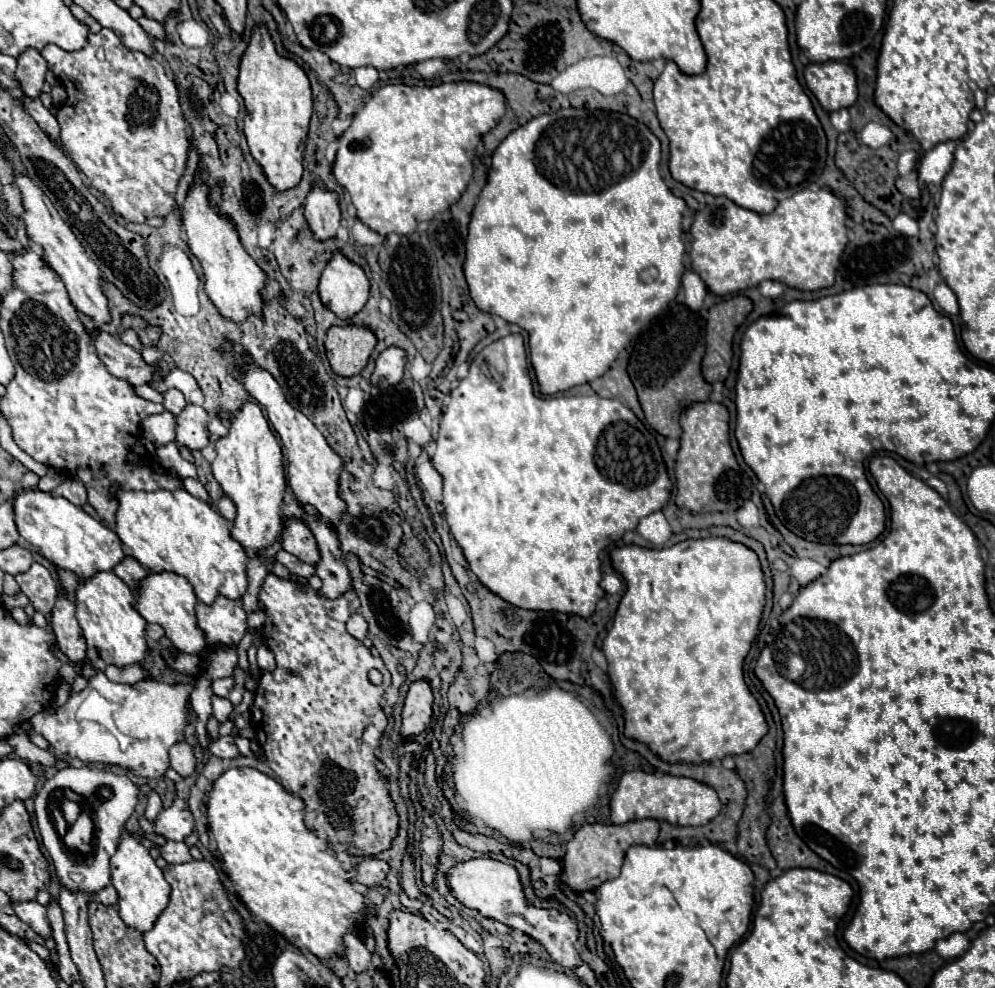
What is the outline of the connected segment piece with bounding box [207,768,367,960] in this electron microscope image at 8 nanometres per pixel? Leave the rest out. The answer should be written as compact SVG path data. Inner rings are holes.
M231 768L223 772L213 782L207 800L207 820L213 840L217 842L217 852L221 854L219 858L249 912L259 922L265 922L283 934L293 946L327 960L343 954L343 936L347 932L361 932L357 920L367 916L367 906L365 896L355 884L345 880L345 868L337 860L337 852L331 850L315 830L305 826L305 814L305 802L299 796L291 794L279 782L255 768Z

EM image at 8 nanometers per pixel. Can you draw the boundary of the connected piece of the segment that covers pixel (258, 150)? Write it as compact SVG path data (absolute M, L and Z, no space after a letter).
M259 24L243 52L239 66L239 94L245 100L245 138L253 158L263 166L271 186L277 190L293 188L303 174L303 150L313 112L311 86L303 68L293 60L279 56L269 30Z

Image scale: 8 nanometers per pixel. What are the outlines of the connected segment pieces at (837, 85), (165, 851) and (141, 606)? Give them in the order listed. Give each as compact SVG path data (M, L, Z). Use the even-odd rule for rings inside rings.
M837 60L809 64L803 76L819 104L829 112L849 108L857 100L857 76L851 64Z
M167 842L161 846L161 854L169 864L185 864L193 860L185 842Z
M171 572L149 574L141 582L141 590L139 590L139 596L135 600L135 608L139 610L139 614L147 622L161 624L165 628L167 638L175 644L175 648L179 652L185 652L185 654L199 654L207 648L205 634L197 626L195 604L197 604L197 596L193 592L193 586L183 576L177 576L177 574L171 574Z

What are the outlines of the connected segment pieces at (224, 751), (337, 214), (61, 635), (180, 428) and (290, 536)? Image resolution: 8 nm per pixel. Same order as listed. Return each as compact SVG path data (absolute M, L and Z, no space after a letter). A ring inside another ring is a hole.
M221 736L219 742L209 740L209 750L211 750L213 756L219 756L219 758L237 758L237 756L241 756L239 748L235 746L233 736Z
M313 184L311 192L305 198L305 218L313 230L313 234L317 234L317 238L325 240L325 238L333 238L337 228L339 228L339 220L341 220L341 210L339 210L339 196L333 190L327 190L319 184Z
M59 590L59 598L53 606L51 624L57 634L59 650L65 656L69 656L73 662L85 660L85 638L83 638L81 628L75 618L75 602L69 600L61 590Z
M187 404L181 414L177 414L177 444L189 446L191 450L203 450L209 444L207 430L209 414L205 408Z
M291 520L289 528L285 528L281 532L283 536L283 548L291 554L295 554L297 558L301 558L307 564L317 564L319 562L319 548L315 542L313 532L309 530L309 526L301 520Z

